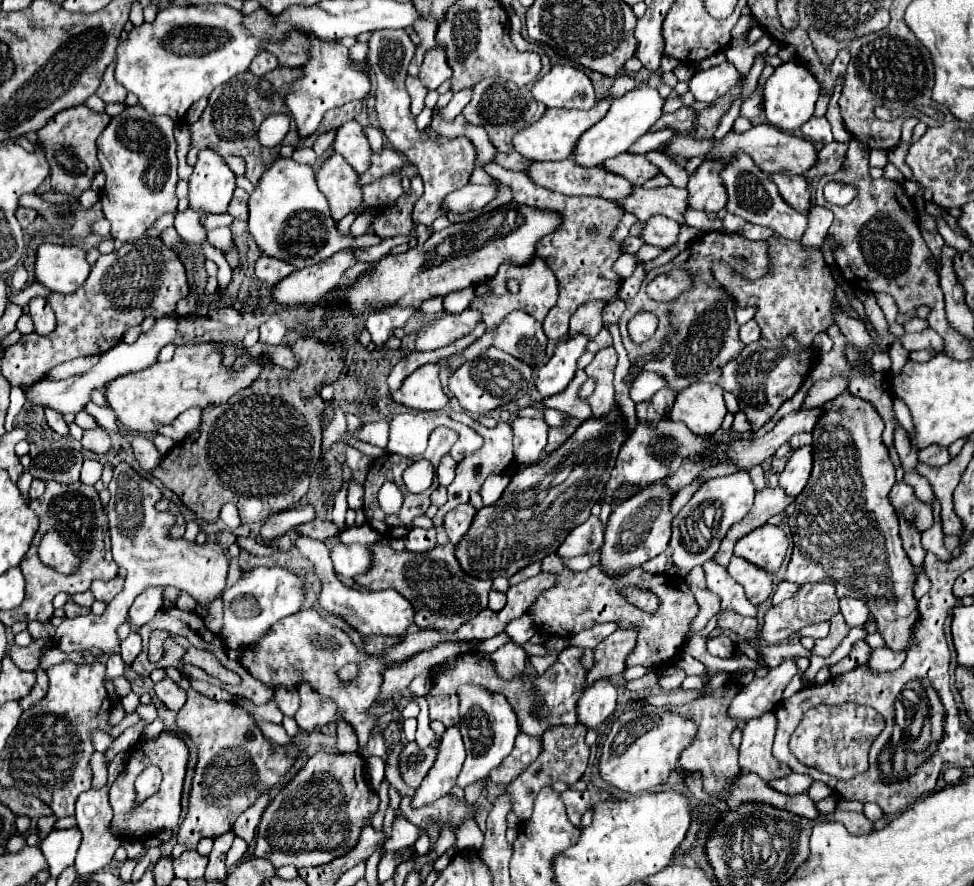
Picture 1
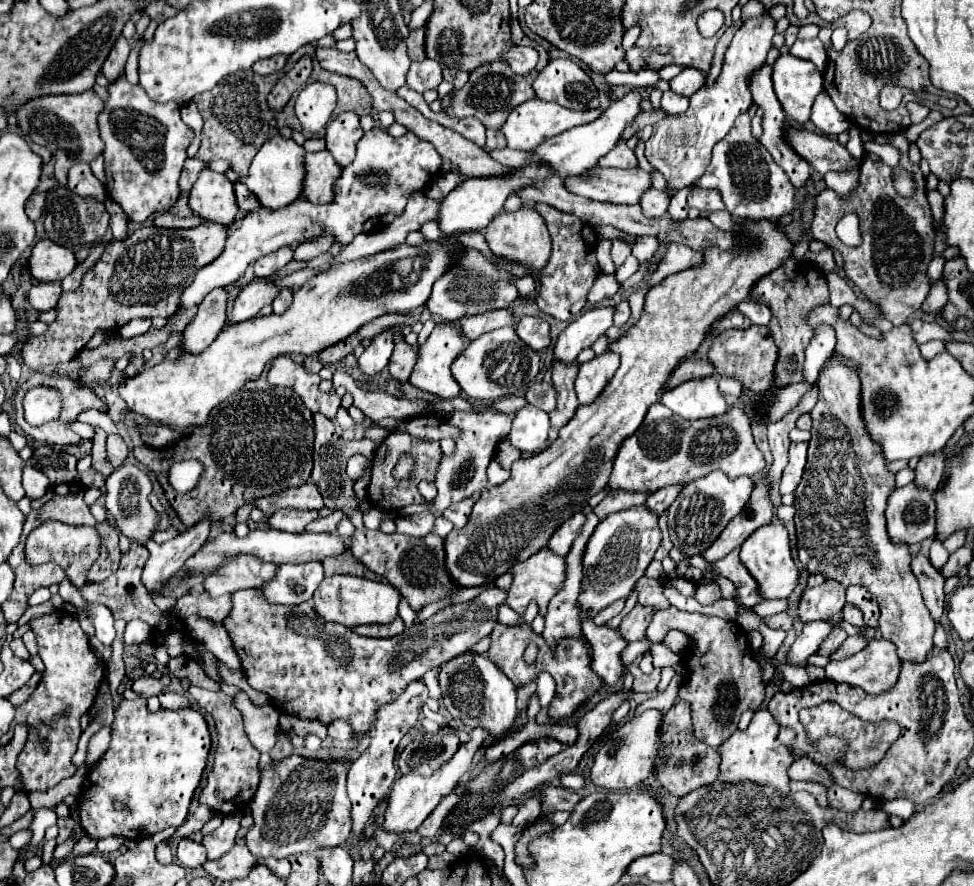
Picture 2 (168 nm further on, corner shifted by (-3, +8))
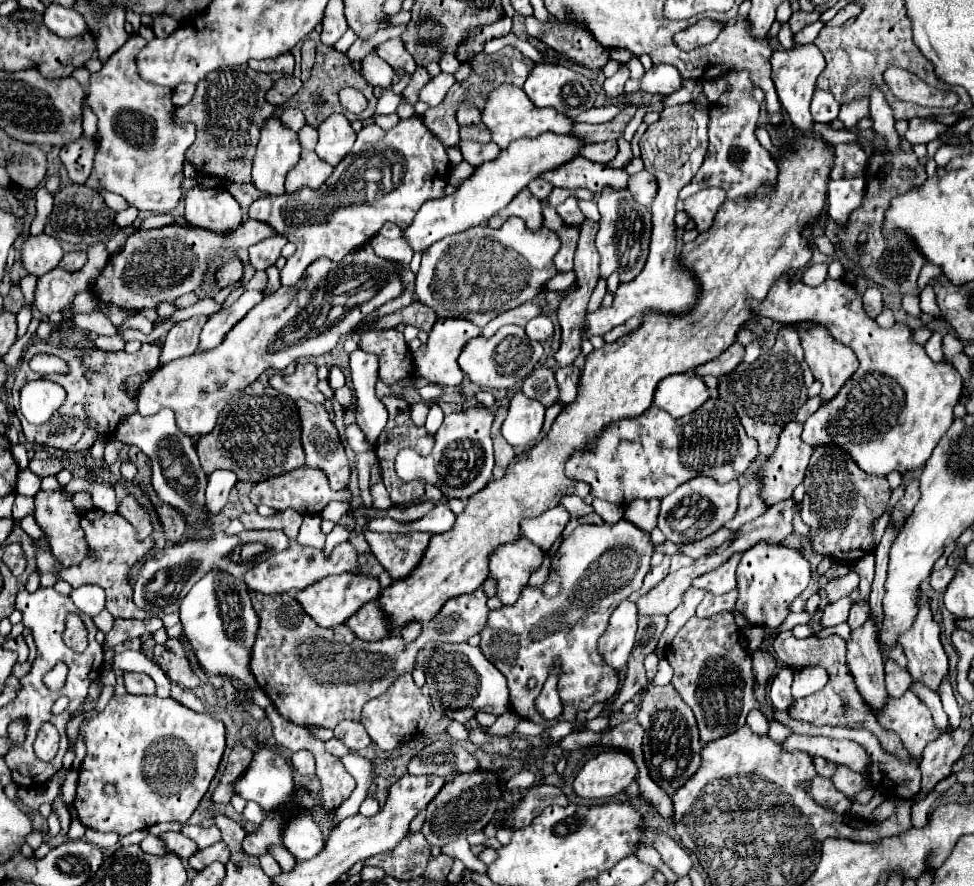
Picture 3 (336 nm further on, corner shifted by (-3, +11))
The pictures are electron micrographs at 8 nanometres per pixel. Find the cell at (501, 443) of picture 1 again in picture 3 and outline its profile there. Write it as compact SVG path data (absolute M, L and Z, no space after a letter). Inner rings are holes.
M480 405L448 415L436 433L436 445L428 457L422 457L412 449L402 449L396 455L396 475L406 483L416 479L430 483L438 487L448 499L472 497L492 479L494 469L494 449L490 437L492 423L494 413Z

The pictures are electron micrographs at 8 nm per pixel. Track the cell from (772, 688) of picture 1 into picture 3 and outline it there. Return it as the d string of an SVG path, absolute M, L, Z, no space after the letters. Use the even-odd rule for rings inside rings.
M846 597L846 599L840 599L832 605L826 605L824 607L824 615L822 615L822 629L828 629L828 627L834 627L834 625L840 625L848 619L848 611L852 607L852 599Z

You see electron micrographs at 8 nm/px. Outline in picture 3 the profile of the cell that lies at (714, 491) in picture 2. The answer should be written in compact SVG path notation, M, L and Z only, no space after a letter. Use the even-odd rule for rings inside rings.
M696 477L682 483L674 493L662 499L662 509L658 515L658 529L666 535L668 541L686 545L700 541L716 533L724 523L728 523L738 509L740 485L738 481L718 483L712 477Z

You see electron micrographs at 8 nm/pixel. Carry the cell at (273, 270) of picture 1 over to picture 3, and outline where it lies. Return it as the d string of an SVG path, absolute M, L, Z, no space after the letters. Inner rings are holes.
M272 235L260 243L256 243L254 247L248 249L250 253L250 263L254 269L268 269L276 263L276 259L280 257L282 247L288 243L286 237L282 235Z

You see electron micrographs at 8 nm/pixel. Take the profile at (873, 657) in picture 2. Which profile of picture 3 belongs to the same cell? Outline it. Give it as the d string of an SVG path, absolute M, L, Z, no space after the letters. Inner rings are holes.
M894 659L884 661L884 673L886 673L886 691L890 697L904 695L912 683L910 673L902 669Z

